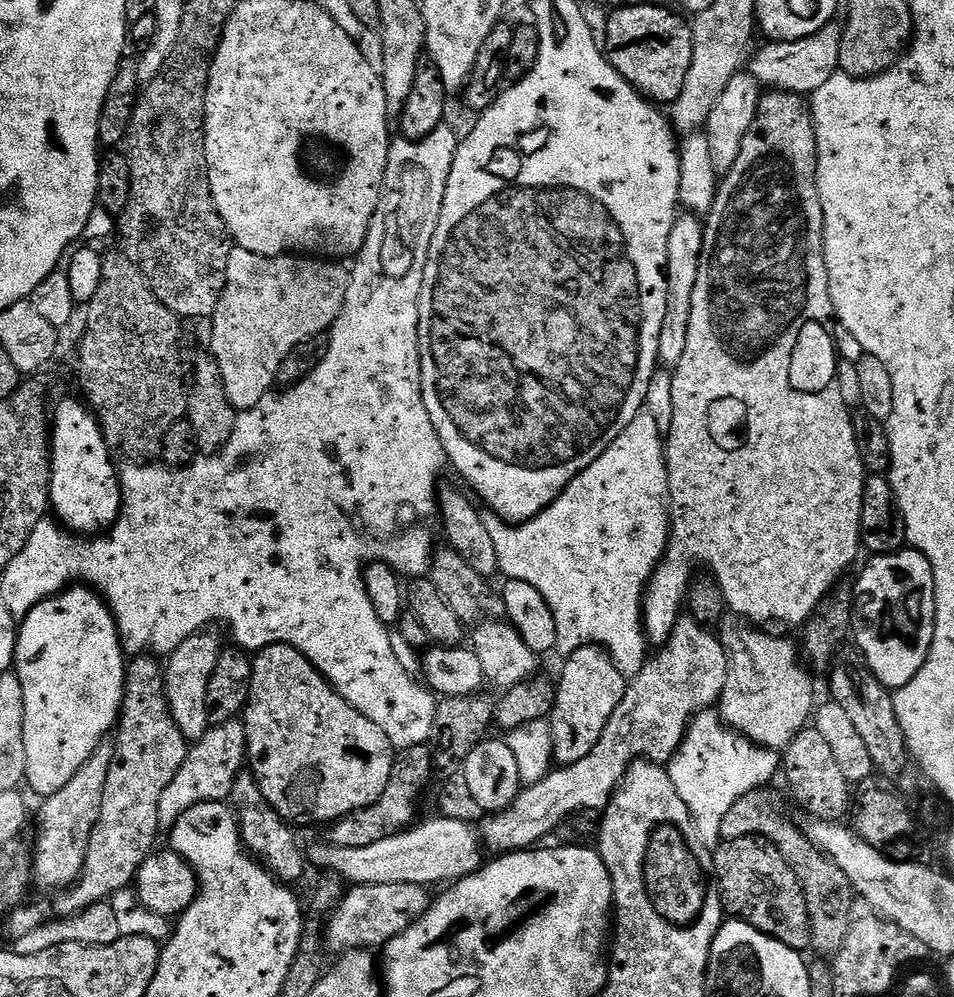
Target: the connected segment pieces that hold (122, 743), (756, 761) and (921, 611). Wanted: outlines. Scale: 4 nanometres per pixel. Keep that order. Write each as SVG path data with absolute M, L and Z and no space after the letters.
M148 654L137 656L126 668L124 703L114 729L114 762L110 762L100 820L92 831L79 881L71 888L57 891L52 908L48 904L32 903L17 908L6 920L9 937L30 934L30 930L42 926L51 916L73 916L91 904L107 901L116 891L127 889L135 881L144 859L157 847L156 832L161 831L158 802L162 802L162 790L170 786L170 778L178 774L190 742L178 730L168 708L161 661L159 664L151 659L156 658Z
M705 710L692 717L684 741L666 767L674 790L678 790L678 798L682 798L686 810L690 810L699 843L712 850L721 843L722 822L726 814L730 814L730 806L746 794L768 786L781 771L782 760L773 749L753 744L729 728L720 719L719 711Z
M901 550L888 556L871 557L872 561L864 568L860 581L854 584L854 603L852 606L852 623L854 625L855 647L869 671L878 682L889 690L906 686L922 670L930 654L936 625L936 587L932 573L932 561L925 558L923 552Z

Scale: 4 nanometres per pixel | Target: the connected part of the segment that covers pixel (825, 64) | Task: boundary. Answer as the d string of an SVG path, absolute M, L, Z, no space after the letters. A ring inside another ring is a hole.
M833 22L821 32L802 38L800 41L768 42L765 48L756 52L750 73L760 86L777 92L811 94L826 82L840 67L840 47L842 46L843 27Z

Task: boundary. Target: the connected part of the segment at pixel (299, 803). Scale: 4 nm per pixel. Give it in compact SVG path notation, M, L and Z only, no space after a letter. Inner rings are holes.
M285 644L259 649L252 663L248 703L242 723L248 743L247 767L255 776L266 802L285 822L331 825L351 812L376 803L390 779L394 749L374 722L359 713L329 684L328 679L298 650Z

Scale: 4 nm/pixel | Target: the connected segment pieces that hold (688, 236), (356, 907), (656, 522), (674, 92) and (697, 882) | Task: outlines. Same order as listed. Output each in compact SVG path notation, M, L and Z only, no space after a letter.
M689 212L679 215L671 228L670 238L667 239L667 308L658 344L659 363L668 368L674 368L685 354L694 285L698 280L703 245L704 229L701 219Z
M357 884L349 887L326 921L326 944L336 954L352 948L379 949L402 934L430 903L429 889L422 884Z
M642 410L635 418L634 422L630 422L630 426L626 426L626 430L622 430L622 434L618 434L618 438L614 438L614 442L607 450L599 456L590 466L586 466L586 470L582 470L575 478L566 486L566 490L562 490L562 494L550 506L546 506L546 510L542 510L534 518L522 520L519 522L509 522L497 516L495 512L488 510L483 513L486 528L490 532L491 541L495 545L495 553L498 558L498 568L501 573L509 580L517 580L518 582L529 583L534 586L542 594L542 598L546 600L546 604L553 612L554 623L557 627L557 642L555 651L561 652L561 657L567 658L572 653L577 652L580 648L595 646L604 649L610 659L618 666L618 670L625 678L637 676L644 668L646 659L646 637L644 635L644 625L642 623L642 609L644 606L644 594L648 587L648 581L652 579L652 574L656 567L660 565L664 558L664 552L668 548L668 538L670 535L670 501L668 498L668 462L666 459L666 444L662 439L653 417Z
M656 2L650 6L617 8L609 16L612 17L604 28L604 36L602 32L602 47L614 70L649 101L660 106L673 105L682 93L690 69L691 23L659 8Z
M662 824L659 828L656 828L656 840L652 840L652 848L648 848L648 888L651 889L649 898L656 900L656 908L660 908L660 912L666 918L666 922L670 922L676 925L692 925L698 919L701 910L704 908L704 904L707 902L707 894L710 891L709 885L704 885L704 868L702 865L701 857L695 856L692 853L692 844L681 832L672 824Z

